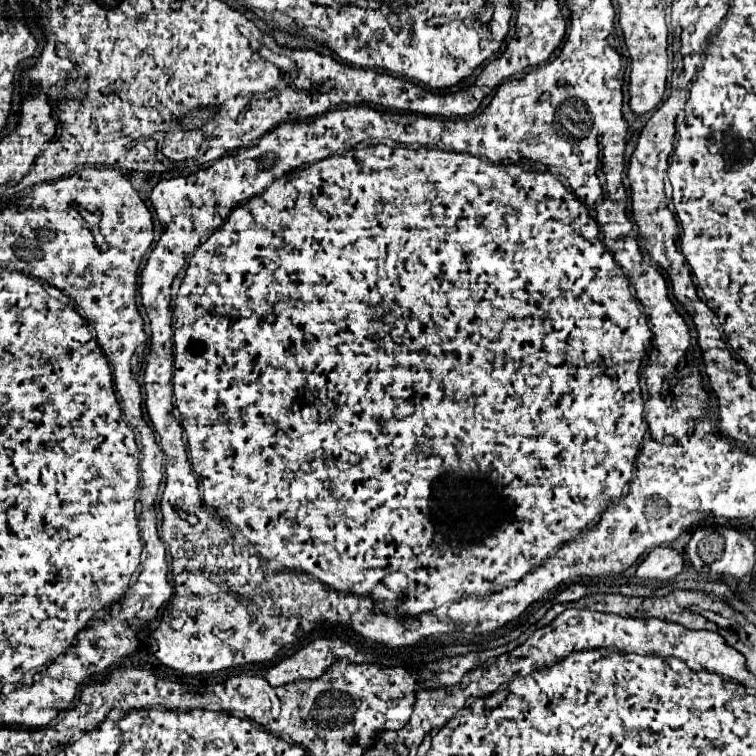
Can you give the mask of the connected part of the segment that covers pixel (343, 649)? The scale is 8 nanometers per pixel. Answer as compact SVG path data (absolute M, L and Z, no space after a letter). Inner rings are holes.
M318 638L306 648L298 650L294 656L270 668L266 680L272 686L282 686L296 680L314 680L320 678L340 658L348 658L348 662L366 660L366 656L358 652L352 644L346 644L338 638Z

